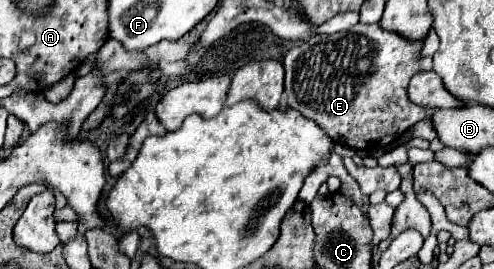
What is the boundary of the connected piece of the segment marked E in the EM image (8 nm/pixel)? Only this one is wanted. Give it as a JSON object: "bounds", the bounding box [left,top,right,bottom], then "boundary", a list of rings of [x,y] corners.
{"bounds":[283,23,433,153],"boundary":[[[357,23],[355,27],[333,35],[313,35],[307,43],[291,47],[283,57],[287,103],[305,119],[311,119],[317,125],[321,125],[321,129],[331,137],[333,143],[341,143],[367,153],[375,149],[385,149],[389,143],[397,141],[409,127],[413,127],[417,121],[425,117],[425,111],[417,109],[417,105],[413,105],[405,97],[409,79],[419,71],[433,69],[432,57],[419,58],[421,47],[423,41],[415,43],[405,37],[401,39],[401,35],[397,33],[383,31],[379,23]]]}

